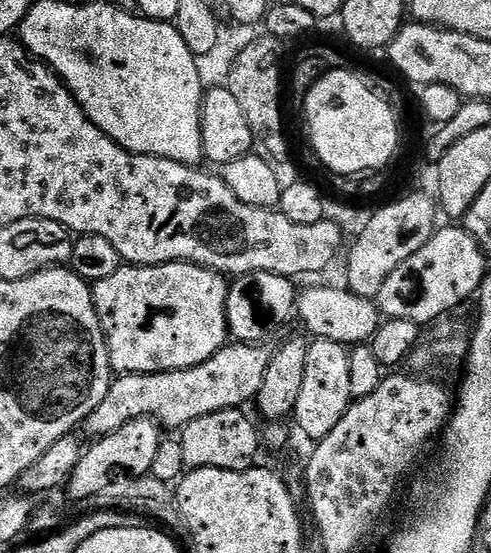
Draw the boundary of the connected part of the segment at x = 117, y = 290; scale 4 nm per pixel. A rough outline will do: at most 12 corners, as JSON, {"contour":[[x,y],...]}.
{"contour":[[121,265],[92,286],[113,371],[161,374],[229,345],[229,279]]}

